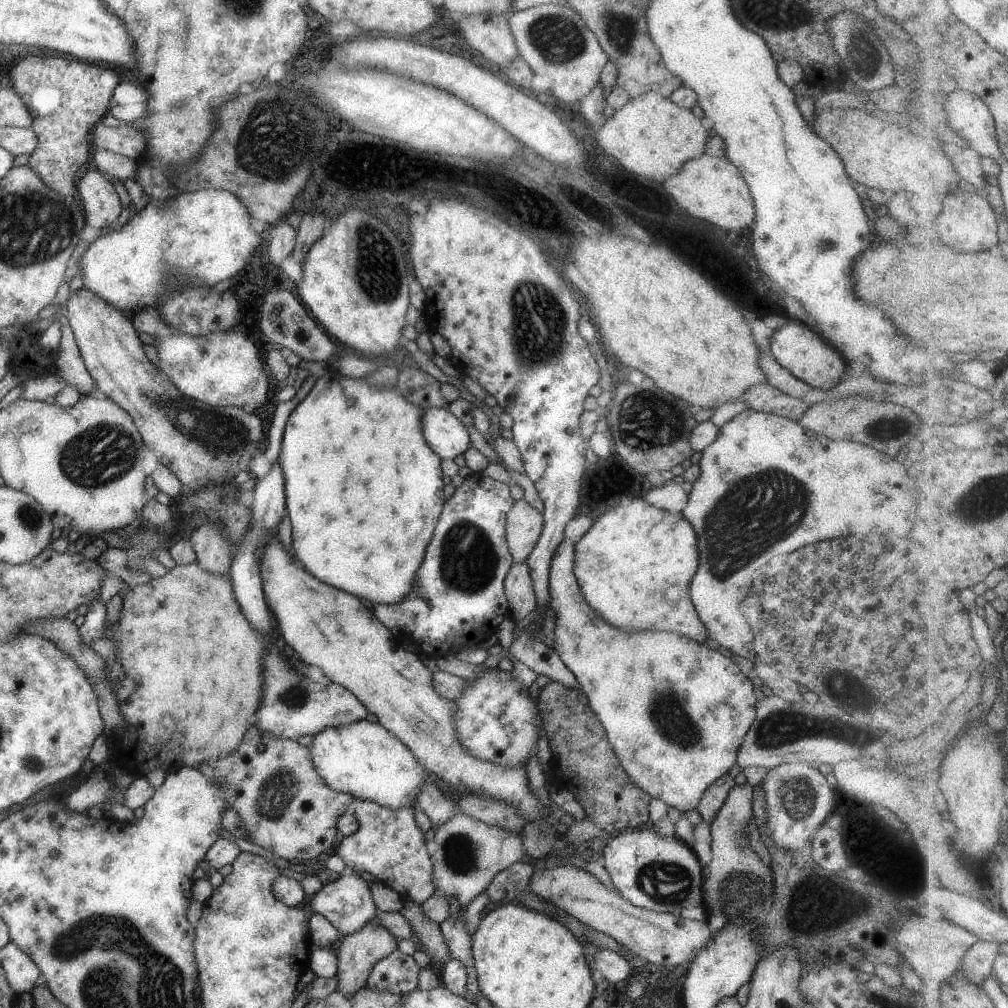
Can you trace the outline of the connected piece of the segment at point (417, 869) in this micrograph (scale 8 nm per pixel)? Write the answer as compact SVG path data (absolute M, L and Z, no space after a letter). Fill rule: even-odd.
M355 798L351 806L358 822L358 831L339 838L335 847L347 867L353 872L368 872L378 881L392 888L405 903L422 905L436 892L431 880L431 848L418 828L416 808L405 805L392 809L367 799Z

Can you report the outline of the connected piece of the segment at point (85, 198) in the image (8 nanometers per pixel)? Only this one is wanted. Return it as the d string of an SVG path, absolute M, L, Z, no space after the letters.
M90 170L77 183L77 191L85 211L86 225L106 229L116 224L123 203L111 179L106 179L98 170Z

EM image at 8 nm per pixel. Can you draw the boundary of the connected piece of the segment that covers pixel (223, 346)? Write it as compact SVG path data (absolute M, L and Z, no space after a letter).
M152 308L137 311L131 320L136 330L152 335L160 359L159 371L170 378L182 396L210 407L243 408L251 400L256 400L257 407L264 404L269 380L262 370L263 349L250 342L242 330L190 335L168 326L159 310Z

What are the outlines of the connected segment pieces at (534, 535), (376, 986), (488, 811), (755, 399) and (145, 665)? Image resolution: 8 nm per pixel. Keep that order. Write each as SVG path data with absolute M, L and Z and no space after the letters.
M518 500L507 513L505 540L513 563L524 563L534 551L544 527L543 514L526 500Z
M397 949L374 966L367 986L374 991L404 995L418 987L417 975L420 970L413 956L402 954Z
M462 794L459 811L490 827L499 827L510 833L520 833L526 822L507 803Z
M767 382L750 386L739 400L752 410L776 414L794 422L798 422L810 410L810 402L788 396Z
M197 558L196 561L186 565L177 565L166 572L162 577L153 578L148 584L136 585L128 590L123 599L124 604L121 613L119 626L110 629L105 625L105 636L119 643L118 657L116 661L107 661L107 673L113 681L113 689L120 700L121 714L129 725L122 737L108 737L112 750L110 752L109 765L113 772L128 771L133 778L145 776L147 771L155 767L161 767L167 774L177 772L184 766L198 769L199 765L206 759L218 759L226 757L242 743L246 730L256 723L257 711L261 706L260 697L263 694L263 663L265 655L273 646L268 633L262 633L252 628L246 620L244 612L237 602L231 578L224 573L210 573L201 567Z

